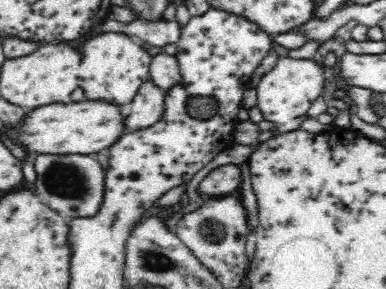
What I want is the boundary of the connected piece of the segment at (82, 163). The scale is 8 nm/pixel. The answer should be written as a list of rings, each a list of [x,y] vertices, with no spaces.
[[[38,154],[34,162],[35,193],[61,218],[93,216],[103,200],[104,172],[99,162],[86,154]]]

